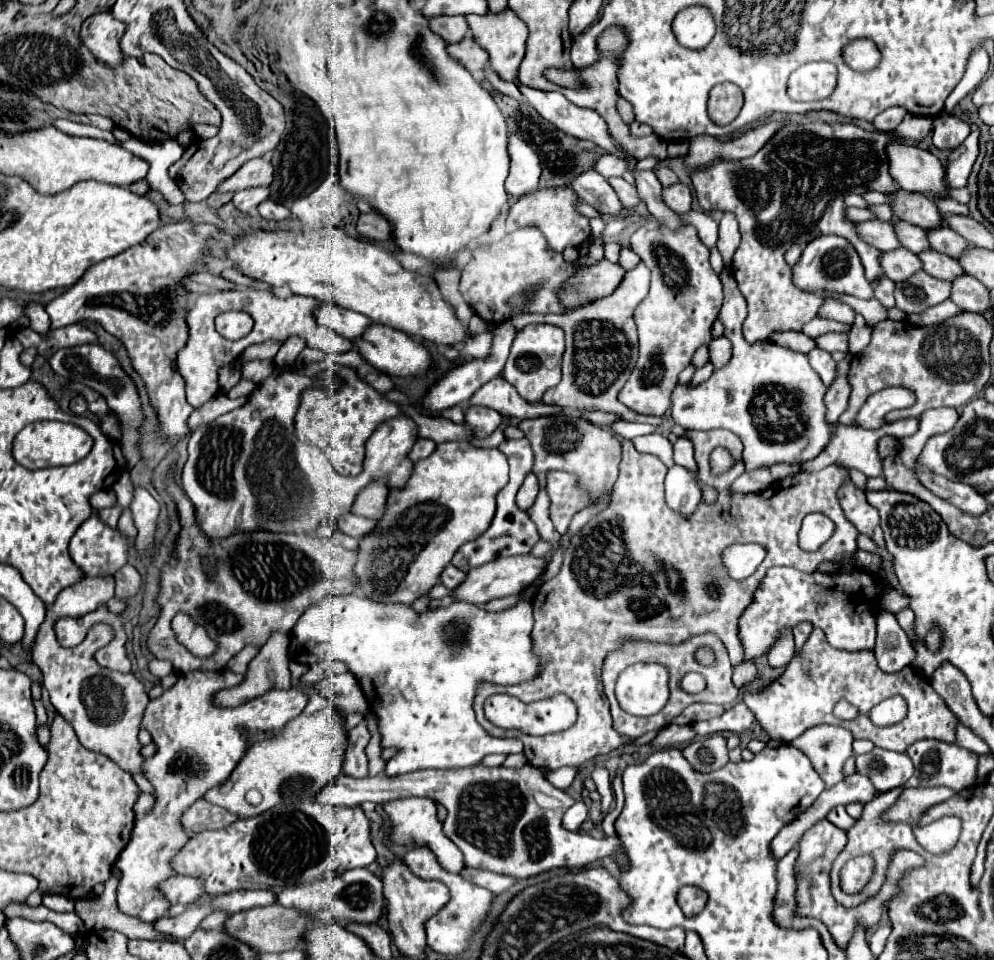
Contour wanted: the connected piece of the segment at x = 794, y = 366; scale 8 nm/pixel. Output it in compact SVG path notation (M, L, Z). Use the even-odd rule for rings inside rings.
M730 272L720 274L720 280L724 286L724 304L718 318L724 324L724 336L732 342L732 360L696 388L688 384L676 386L672 392L672 418L688 430L728 428L738 434L744 444L746 472L782 462L802 466L802 462L818 456L832 436L832 426L824 418L826 386L810 366L808 354L774 342L748 344L742 338L742 312L746 312L746 302Z

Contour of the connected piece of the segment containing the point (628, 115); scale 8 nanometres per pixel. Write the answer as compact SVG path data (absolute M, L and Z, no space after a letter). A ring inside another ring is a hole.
M624 98L618 100L618 112L620 112L620 116L624 118L626 124L632 124L632 122L636 120L636 118L634 118L634 110L632 110L632 104L626 102Z

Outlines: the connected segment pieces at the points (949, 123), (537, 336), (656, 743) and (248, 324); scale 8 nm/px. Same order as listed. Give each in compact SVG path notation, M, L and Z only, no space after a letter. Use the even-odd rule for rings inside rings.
M942 112L934 118L934 146L940 150L958 148L968 134L970 126L952 114Z
M530 324L522 328L512 344L508 356L508 382L518 390L518 394L528 400L536 402L542 394L556 386L562 376L562 354L564 354L564 332L552 324ZM544 360L554 360L554 364L540 364Z
M668 726L664 728L652 742L650 746L652 748L670 748L670 746L682 746L682 744L688 744L696 738L696 732L694 728L686 726L684 732L682 732L682 726Z
M224 312L216 318L216 330L228 340L240 340L249 334L254 320L246 312Z

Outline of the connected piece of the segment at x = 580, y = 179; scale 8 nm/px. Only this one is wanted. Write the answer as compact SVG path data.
M596 170L584 172L580 176L576 176L570 182L572 190L578 192L578 198L588 202L590 206L594 206L600 214L604 216L622 216L622 202L616 196L614 188L610 188L608 180L602 178Z

